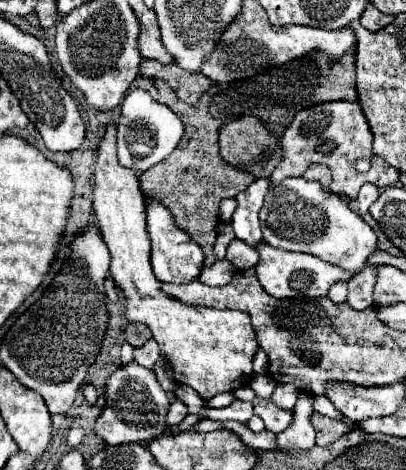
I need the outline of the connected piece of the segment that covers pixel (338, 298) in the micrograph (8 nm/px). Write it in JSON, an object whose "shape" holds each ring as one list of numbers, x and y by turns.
{"shape":[[338,281,338,283,334,283,334,285,330,287,330,291,328,291,326,297,328,297,332,303,344,303,344,301,346,301,346,295,348,295,347,281]]}

